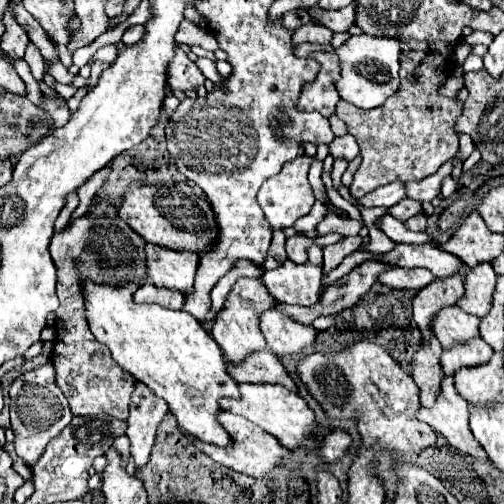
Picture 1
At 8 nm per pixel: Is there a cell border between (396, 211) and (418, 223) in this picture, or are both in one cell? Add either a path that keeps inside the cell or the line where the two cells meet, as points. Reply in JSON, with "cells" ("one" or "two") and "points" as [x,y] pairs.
{"cells":"two","points":[[404,223],[406,220],[408,220],[408,218],[411,218],[412,216],[416,216],[416,214],[420,214],[420,212],[423,212]]}

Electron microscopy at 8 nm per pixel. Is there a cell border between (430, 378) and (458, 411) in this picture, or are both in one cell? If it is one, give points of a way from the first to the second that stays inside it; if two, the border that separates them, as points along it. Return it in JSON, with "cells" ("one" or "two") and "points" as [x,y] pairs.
{"cells":"two","points":[[421,407],[432,407],[436,403],[436,398],[438,398],[439,393],[441,392],[442,380],[444,380],[445,376]]}

